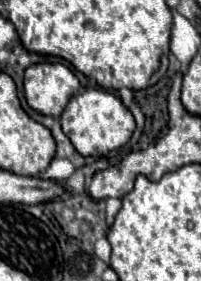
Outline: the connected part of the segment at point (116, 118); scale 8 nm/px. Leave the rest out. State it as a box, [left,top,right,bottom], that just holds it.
[60,88,136,156]

